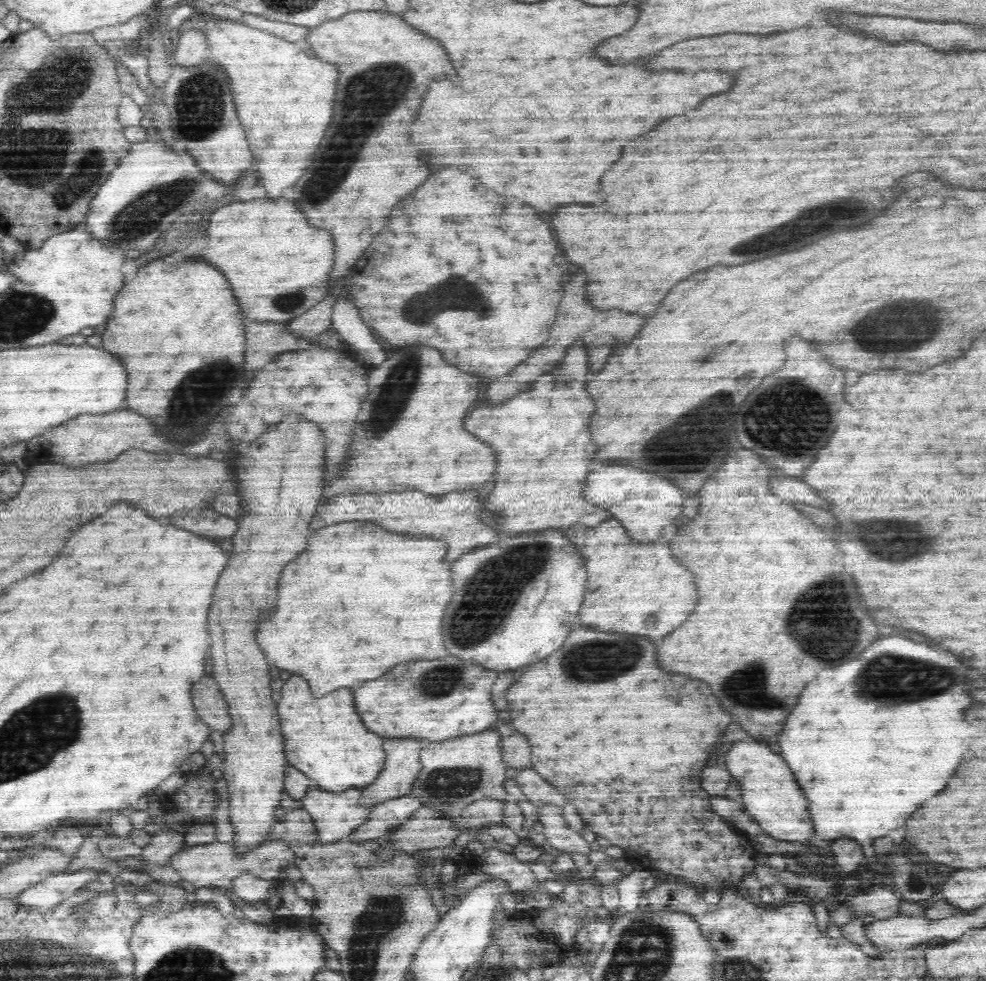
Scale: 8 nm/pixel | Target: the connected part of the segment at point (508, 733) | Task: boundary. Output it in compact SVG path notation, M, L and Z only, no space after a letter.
M504 724L496 728L498 733L498 746L502 763L505 768L517 770L529 769L531 766L530 746L524 740L524 736L514 732L510 724Z

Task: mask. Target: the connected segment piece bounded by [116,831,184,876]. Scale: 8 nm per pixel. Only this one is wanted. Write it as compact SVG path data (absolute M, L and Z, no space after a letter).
M160 831L158 834L151 835L147 845L142 847L142 854L136 857L136 862L125 862L124 858L116 859L119 868L129 868L138 874L150 874L152 868L171 866L171 858L181 851L183 846L183 833L173 831Z

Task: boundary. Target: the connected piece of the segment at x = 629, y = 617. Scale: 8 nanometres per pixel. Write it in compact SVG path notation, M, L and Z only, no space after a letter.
M607 520L596 528L572 525L562 530L576 553L584 558L588 572L586 592L578 612L582 626L598 632L638 634L658 638L678 628L694 610L698 600L690 574L670 556L664 540L640 544L626 536L617 520Z

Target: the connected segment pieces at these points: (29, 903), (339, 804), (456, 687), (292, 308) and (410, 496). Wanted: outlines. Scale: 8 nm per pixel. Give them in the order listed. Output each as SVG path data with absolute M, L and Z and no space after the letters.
M92 871L50 874L18 897L20 907L42 912L50 910L68 899L76 890L83 888L94 876Z
M312 787L301 800L314 824L314 843L330 844L348 837L352 828L364 823L369 810L356 805L360 789L332 794Z
M448 656L444 660L412 660L398 664L384 676L352 690L352 694L360 721L370 732L382 737L382 740L414 739L425 744L439 743L493 729L497 712L490 701L490 690L494 680L496 674L476 664L464 663Z
M255 198L217 208L210 214L206 238L208 244L194 252L192 260L202 260L224 274L246 320L284 323L310 310L326 292L324 276L334 256L330 234L312 230L292 202Z
M362 492L325 496L324 504L319 505L318 510L314 512L314 518L310 518L310 528L319 530L339 522L372 522L388 532L442 540L446 548L446 560L456 560L456 556L460 556L462 552L496 540L496 536L490 534L490 529L478 519L483 504L476 498L476 492L460 492L441 497L426 496L424 492Z

